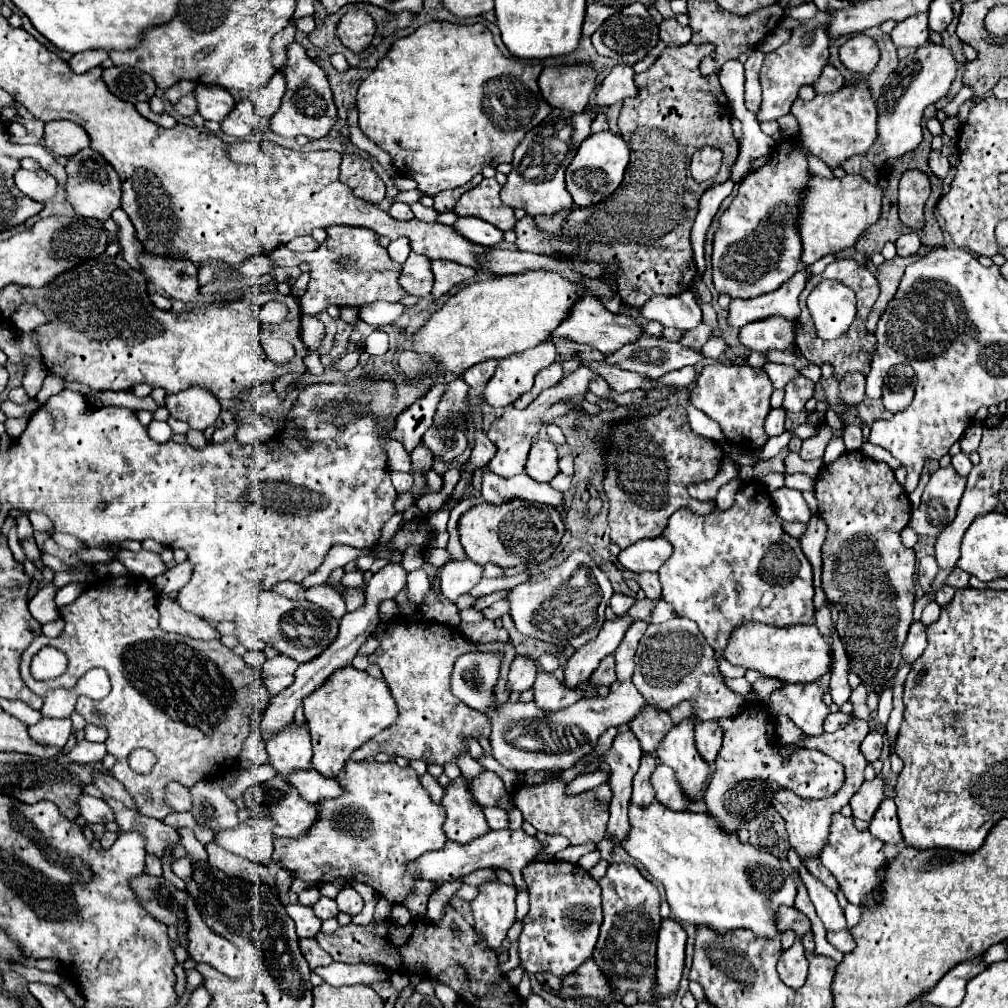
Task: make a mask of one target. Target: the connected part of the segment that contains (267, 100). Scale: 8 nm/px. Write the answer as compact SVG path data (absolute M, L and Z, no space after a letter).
M276 72L272 76L272 80L268 82L268 86L258 90L254 96L254 108L256 108L258 116L272 118L274 112L278 112L278 108L280 108L284 92L286 92L286 78L282 72Z

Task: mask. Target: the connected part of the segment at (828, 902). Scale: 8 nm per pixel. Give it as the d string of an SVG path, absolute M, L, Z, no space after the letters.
M800 866L798 872L800 872L800 878L808 890L808 896L814 902L816 913L824 922L826 930L844 930L846 918L844 918L844 910L840 908L840 904L836 900L836 894L832 890L828 890L818 878L814 878L806 870L806 866Z

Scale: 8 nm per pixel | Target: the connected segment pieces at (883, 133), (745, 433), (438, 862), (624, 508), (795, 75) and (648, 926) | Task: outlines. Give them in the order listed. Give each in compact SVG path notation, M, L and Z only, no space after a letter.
M926 42L914 54L900 60L898 68L888 76L888 82L882 86L882 94L876 100L878 108L878 140L874 142L872 164L882 168L888 160L900 158L922 142L922 112L926 106L942 100L956 76L956 60L946 46Z
M708 364L702 368L692 392L690 402L694 408L702 410L714 422L720 424L722 434L734 446L740 446L746 452L754 452L762 448L768 440L764 432L764 420L770 412L770 394L774 386L762 368L752 368L748 364L724 366L724 364Z
M490 830L486 836L472 840L470 844L454 844L452 840L448 840L444 848L440 848L436 852L426 852L418 860L410 862L408 870L418 878L426 878L426 880L442 884L448 880L458 880L480 868L500 866L512 874L516 890L524 892L526 882L522 878L522 868L526 864L530 864L530 860L534 860L538 854L542 854L542 848L544 848L544 844L536 836L528 836L524 830Z
M668 406L660 414L650 418L632 418L628 422L620 422L610 430L610 442L614 440L614 448L608 450L606 456L606 478L604 478L604 492L610 502L610 514L608 524L612 528L610 540L618 544L620 548L628 548L630 544L636 544L644 538L656 538L662 534L662 530L668 524L668 518L678 508L690 508L694 514L706 516L714 510L714 504L702 504L688 496L686 488L694 482L706 482L712 480L722 464L724 452L718 442L706 440L704 436L698 436L692 432L686 410L682 406Z
M816 12L814 18L800 20L800 26L796 26L790 34L790 38L774 52L766 54L766 60L762 64L760 72L760 84L762 84L762 110L756 114L758 122L766 120L778 120L780 116L790 112L790 106L798 98L798 90L804 84L814 84L818 76L822 74L822 68L828 64L828 46L830 36L826 32L826 24L830 24L830 14Z
M610 864L608 872L600 878L604 922L594 950L596 964L606 972L610 984L618 994L638 990L638 1000L654 1002L654 974L656 974L656 936L660 928L660 894L630 864Z

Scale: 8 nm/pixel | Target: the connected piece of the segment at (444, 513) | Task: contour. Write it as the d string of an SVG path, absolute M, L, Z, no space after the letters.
M447 499L441 511L437 511L432 515L427 515L423 521L427 523L432 531L442 532L446 531L447 523L450 516L450 511L446 508L450 499Z

